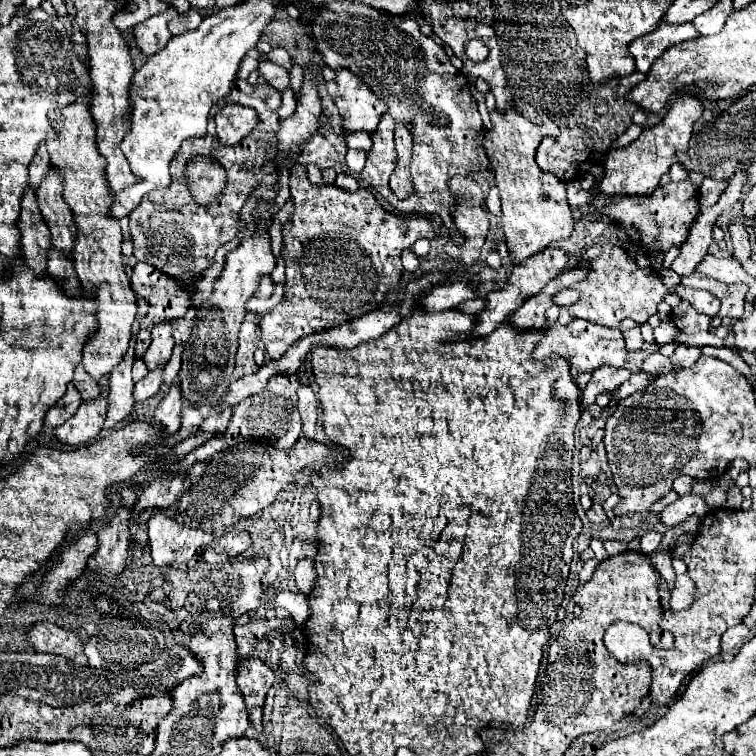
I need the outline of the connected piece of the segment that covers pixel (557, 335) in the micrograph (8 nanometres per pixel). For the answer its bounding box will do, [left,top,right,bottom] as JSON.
[532,319,628,379]

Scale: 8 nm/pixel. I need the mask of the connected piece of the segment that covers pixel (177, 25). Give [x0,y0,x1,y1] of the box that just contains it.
[168,9,202,35]

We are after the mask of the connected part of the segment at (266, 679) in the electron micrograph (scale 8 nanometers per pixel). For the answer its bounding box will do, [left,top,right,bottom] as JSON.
[236,657,276,733]

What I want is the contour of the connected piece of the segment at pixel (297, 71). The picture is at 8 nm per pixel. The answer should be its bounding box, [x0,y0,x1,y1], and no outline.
[289,59,303,100]

